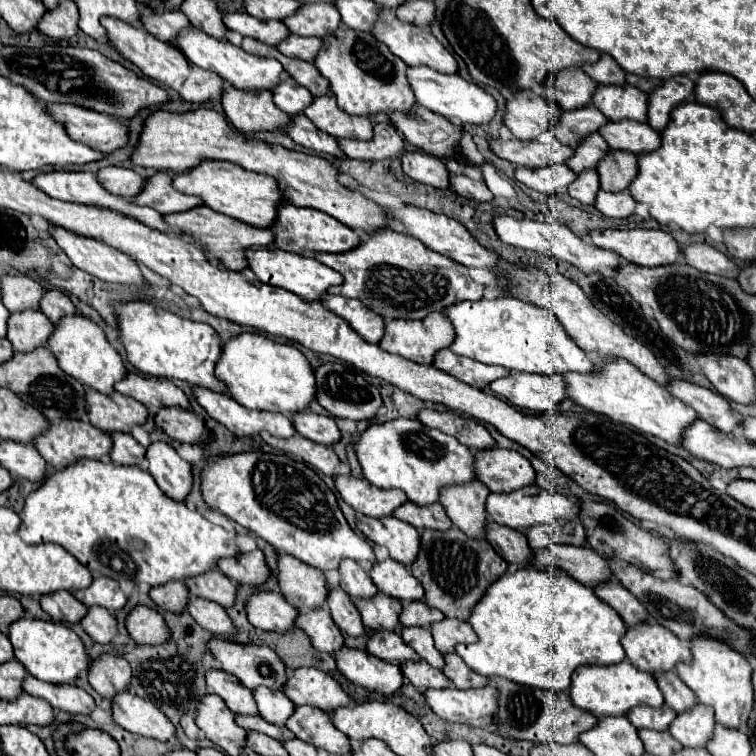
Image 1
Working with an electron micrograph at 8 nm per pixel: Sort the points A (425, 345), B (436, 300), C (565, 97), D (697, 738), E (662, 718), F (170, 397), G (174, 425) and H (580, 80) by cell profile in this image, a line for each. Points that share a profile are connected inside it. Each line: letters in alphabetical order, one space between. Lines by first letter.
A
B
C H
D
E
F
G

